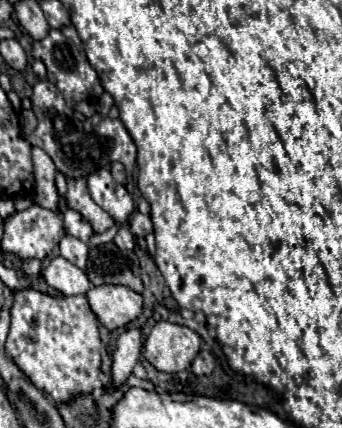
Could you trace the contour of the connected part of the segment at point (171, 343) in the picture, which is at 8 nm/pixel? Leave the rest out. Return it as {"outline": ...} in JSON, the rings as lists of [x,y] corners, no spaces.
{"outline":[[[158,322],[150,332],[142,354],[156,370],[182,372],[190,368],[200,346],[202,340],[194,330],[170,322]]]}

